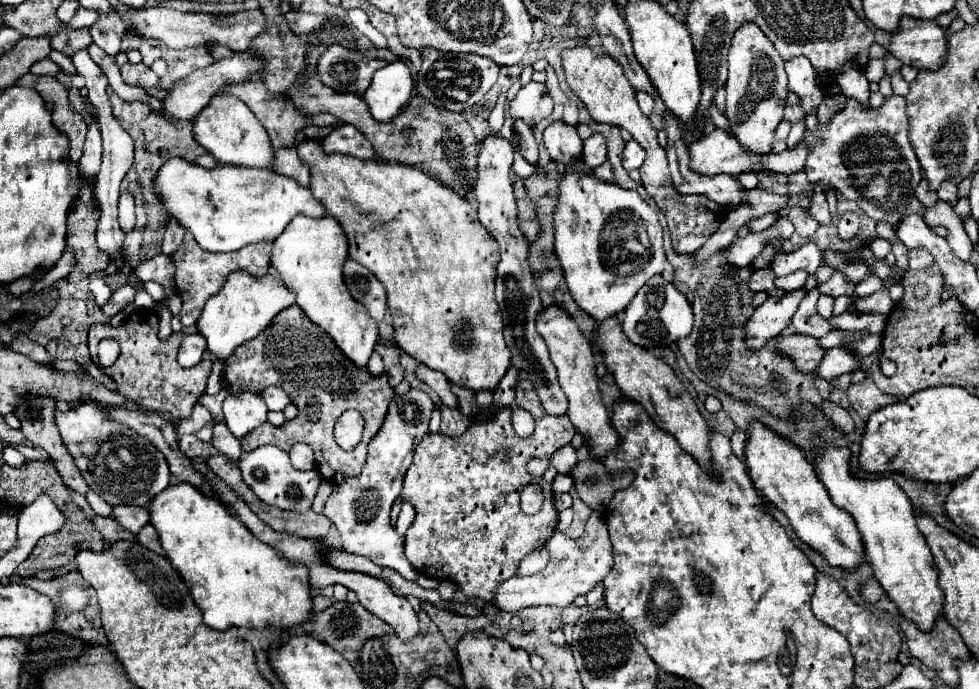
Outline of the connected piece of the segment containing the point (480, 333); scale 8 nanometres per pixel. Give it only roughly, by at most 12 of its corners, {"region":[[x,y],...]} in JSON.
{"region":[[296,149],[398,347],[494,391],[500,249],[418,167]]}

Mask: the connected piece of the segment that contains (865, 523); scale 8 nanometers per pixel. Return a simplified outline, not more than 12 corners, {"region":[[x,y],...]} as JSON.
{"region":[[850,449],[814,467],[862,533],[902,617],[932,631],[944,591],[914,507],[888,477],[850,475]]}

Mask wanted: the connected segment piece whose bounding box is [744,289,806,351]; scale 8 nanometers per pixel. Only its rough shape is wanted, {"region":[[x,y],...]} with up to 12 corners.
{"region":[[804,295],[768,297],[744,327],[746,349],[780,337]]}

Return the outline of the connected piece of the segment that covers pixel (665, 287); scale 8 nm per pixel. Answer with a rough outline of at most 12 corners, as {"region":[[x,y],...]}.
{"region":[[652,277],[626,307],[622,329],[644,349],[692,331],[688,299]]}

